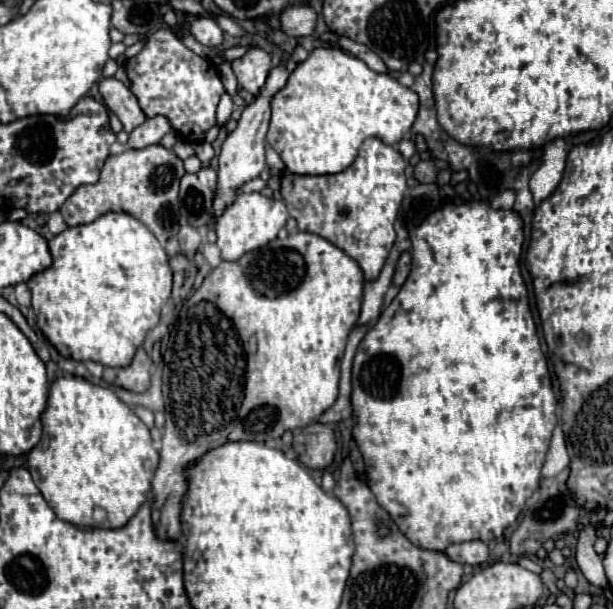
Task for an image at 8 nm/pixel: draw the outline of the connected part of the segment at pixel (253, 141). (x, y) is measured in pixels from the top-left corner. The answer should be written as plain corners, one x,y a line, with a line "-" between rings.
285,63
273,67
267,75
267,83
263,85
263,91
259,91
259,95
243,107
241,119
237,121
237,127
233,133
227,135
221,153
219,153
219,169
217,169
217,177
219,177
219,189
217,189
217,197
213,201
213,213
221,215
223,209
233,203
239,187
243,183
247,183
253,177
259,177
259,173
265,169
265,133
269,127
269,117
271,117
271,99
277,91
281,91
287,83
289,77
289,67

